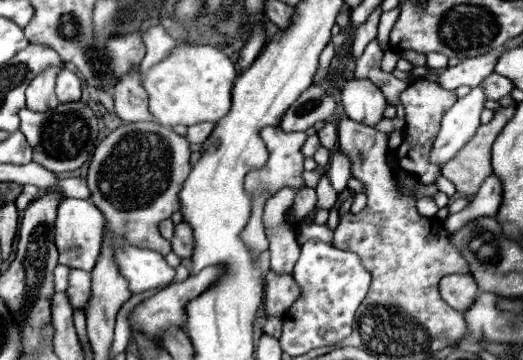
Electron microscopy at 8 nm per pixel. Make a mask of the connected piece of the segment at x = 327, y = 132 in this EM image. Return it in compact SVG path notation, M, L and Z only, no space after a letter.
M326 122L326 126L318 130L318 138L320 138L322 146L326 146L328 150L332 150L336 146L336 142L338 142L336 140L336 126L330 124L330 122Z

